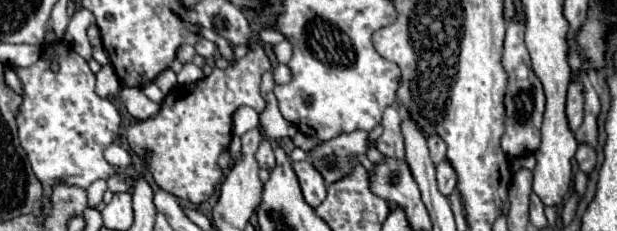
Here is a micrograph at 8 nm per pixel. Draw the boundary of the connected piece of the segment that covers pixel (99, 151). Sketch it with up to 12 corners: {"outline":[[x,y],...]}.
{"outline":[[66,44],[16,68],[18,138],[46,186],[88,188],[134,166],[104,150],[120,114]]}

